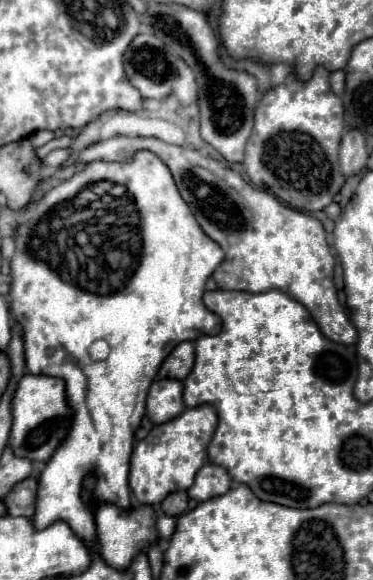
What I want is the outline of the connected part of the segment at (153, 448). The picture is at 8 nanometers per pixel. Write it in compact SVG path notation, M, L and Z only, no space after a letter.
M211 405L185 409L183 415L163 425L155 425L143 441L135 443L131 455L129 487L143 505L159 505L169 493L187 491L195 479L195 471L207 461L207 445L217 427L217 413Z

